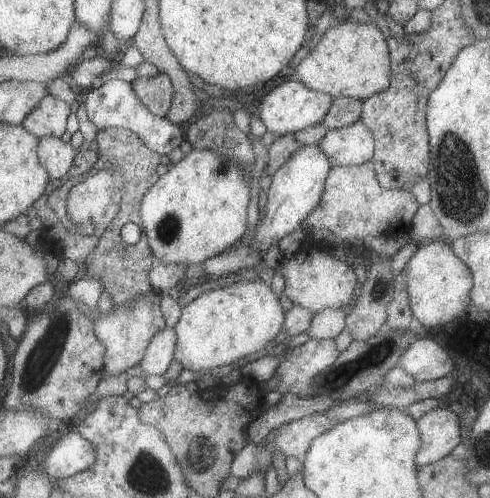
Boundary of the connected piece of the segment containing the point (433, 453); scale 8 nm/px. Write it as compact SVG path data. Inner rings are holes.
M436 407L428 411L417 421L421 434L421 447L415 458L415 463L427 465L435 463L461 442L460 418L446 407Z

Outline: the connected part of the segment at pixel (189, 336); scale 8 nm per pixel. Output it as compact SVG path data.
M242 280L235 285L203 293L183 307L178 324L173 328L177 334L175 359L188 370L210 372L212 368L241 362L261 354L283 328L285 311L279 298L280 295L274 293L270 282L266 281Z

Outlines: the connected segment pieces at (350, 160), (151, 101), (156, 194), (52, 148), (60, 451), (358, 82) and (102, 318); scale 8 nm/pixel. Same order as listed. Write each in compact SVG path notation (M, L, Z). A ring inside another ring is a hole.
M357 120L353 125L330 129L319 143L331 166L361 165L372 160L375 138L366 125Z
M160 73L156 77L139 77L132 82L134 92L141 103L152 114L166 117L174 98L174 87L167 74Z
M193 149L191 150L180 162L171 164L168 172L158 177L158 180L154 183L154 186L144 195L141 204L141 219L143 222L142 232L146 233L149 247L153 252L153 256L165 265L184 265L190 266L193 264L203 263L206 259L211 256L220 254L223 250L236 244L242 236L247 232L248 226L248 204L250 204L250 187L247 185L245 178L247 175L245 171L234 161L227 159L224 155L215 153L211 150Z
M42 137L39 146L41 162L46 165L54 179L66 178L72 170L77 149L60 137Z
M76 430L52 444L46 455L46 471L55 479L67 479L89 468L97 460L93 443Z
M342 20L329 28L296 67L296 79L310 90L329 94L333 99L350 97L364 102L386 90L391 83L388 41L374 24Z
M153 290L150 295L139 297L128 307L116 305L108 315L96 314L93 327L96 336L105 346L105 375L126 373L128 368L136 366L144 358L152 337L167 327L161 311L160 293Z

